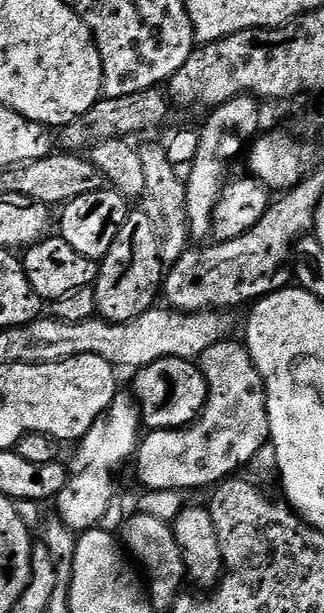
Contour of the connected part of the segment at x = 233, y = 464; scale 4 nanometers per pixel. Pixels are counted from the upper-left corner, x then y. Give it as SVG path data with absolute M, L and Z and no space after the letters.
M227 337L221 343L212 345L200 360L202 375L210 387L210 395L202 414L196 422L176 431L150 431L141 436L136 452L138 459L138 479L147 491L180 491L189 493L197 487L213 488L222 482L239 474L241 467L246 467L258 458L261 447L267 446L270 437L270 422L266 412L266 386L248 353L245 342L233 343L233 338Z

